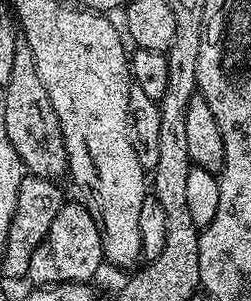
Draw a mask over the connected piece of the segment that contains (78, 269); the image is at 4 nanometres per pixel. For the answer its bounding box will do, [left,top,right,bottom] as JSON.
[27,200,105,284]

